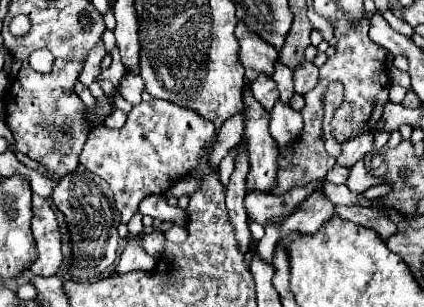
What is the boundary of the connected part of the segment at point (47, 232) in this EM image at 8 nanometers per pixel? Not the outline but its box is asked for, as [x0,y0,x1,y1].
[31,194,63,276]

